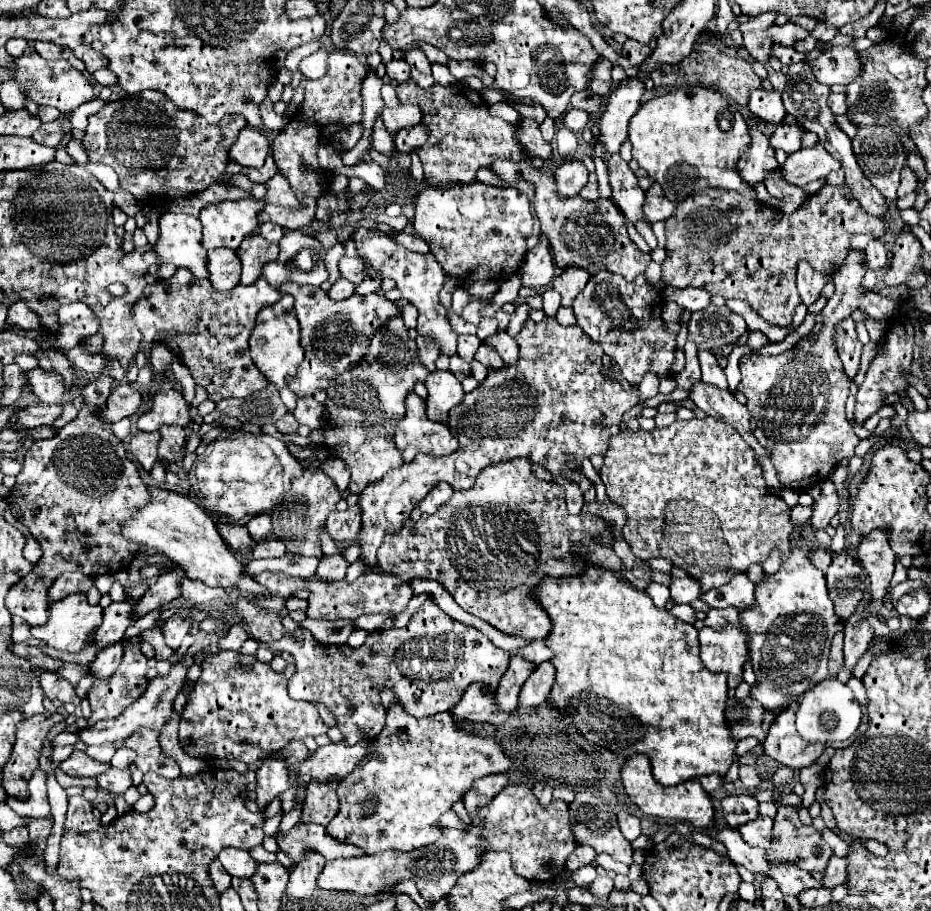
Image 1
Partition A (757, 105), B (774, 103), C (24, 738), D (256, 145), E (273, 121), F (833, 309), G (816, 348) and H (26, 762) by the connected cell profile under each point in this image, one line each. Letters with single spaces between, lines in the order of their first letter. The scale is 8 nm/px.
A B
C H
D
E
F G

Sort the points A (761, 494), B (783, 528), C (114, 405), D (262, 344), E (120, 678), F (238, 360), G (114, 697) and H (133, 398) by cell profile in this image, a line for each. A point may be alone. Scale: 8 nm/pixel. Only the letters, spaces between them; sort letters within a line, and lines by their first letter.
A B
C H
D
E G
F

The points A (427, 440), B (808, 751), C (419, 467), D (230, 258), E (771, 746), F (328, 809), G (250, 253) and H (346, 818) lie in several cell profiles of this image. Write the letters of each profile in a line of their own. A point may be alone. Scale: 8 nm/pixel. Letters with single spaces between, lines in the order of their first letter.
A
B E
C
D
F
G
H

